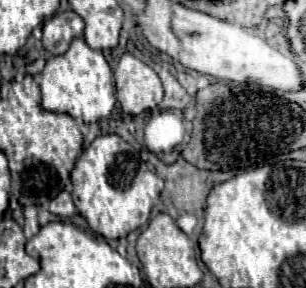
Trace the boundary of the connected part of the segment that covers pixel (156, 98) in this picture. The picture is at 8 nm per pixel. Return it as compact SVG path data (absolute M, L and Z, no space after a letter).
M123 54L113 74L117 100L121 102L125 114L137 116L145 110L155 110L163 100L163 86L159 76L151 66L133 54Z

